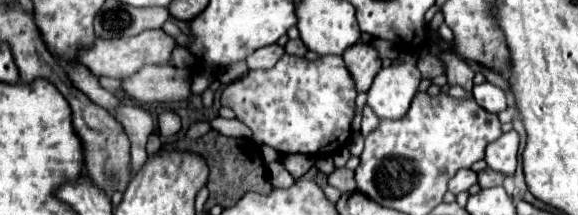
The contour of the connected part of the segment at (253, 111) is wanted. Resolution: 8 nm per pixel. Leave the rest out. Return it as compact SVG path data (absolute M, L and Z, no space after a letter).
M285 54L275 68L269 70L249 70L243 78L231 82L223 94L221 104L235 112L235 118L251 128L253 140L275 148L279 154L333 154L343 148L351 136L351 122L355 118L355 80L341 56L321 56L317 60L307 60L299 56Z

